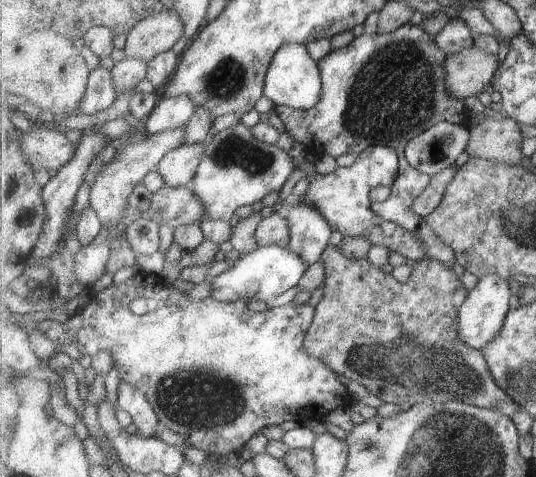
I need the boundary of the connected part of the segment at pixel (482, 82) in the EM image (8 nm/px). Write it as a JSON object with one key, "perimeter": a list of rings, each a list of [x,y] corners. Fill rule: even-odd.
{"perimeter":[[[474,46],[449,55],[445,64],[445,84],[454,97],[464,100],[483,92],[497,74],[498,58]]]}

